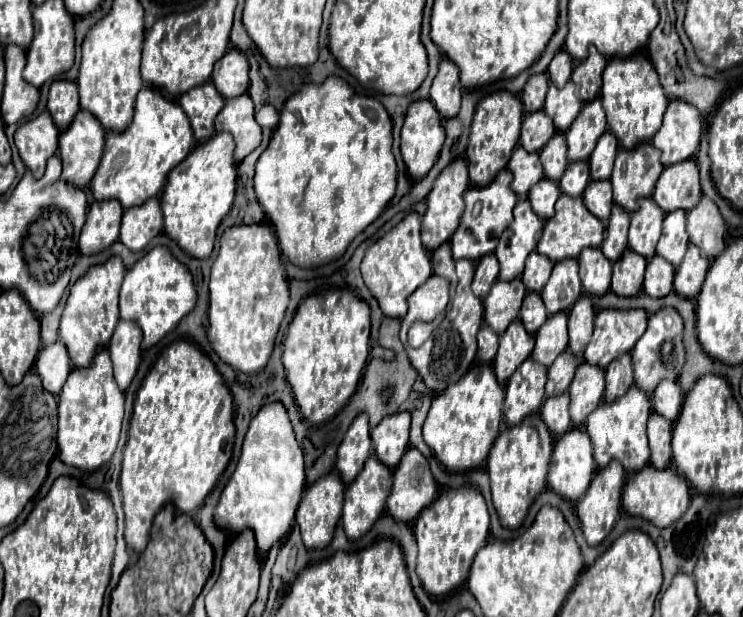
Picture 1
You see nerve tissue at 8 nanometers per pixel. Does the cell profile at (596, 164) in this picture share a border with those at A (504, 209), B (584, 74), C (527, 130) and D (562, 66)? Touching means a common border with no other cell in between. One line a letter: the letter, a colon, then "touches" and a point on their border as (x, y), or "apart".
A: apart
B: apart
C: apart
D: apart

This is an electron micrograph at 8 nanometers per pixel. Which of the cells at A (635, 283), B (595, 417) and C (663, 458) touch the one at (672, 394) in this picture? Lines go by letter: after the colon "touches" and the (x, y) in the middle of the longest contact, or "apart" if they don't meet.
A: apart
B: touches (651, 402)
C: touches (663, 415)

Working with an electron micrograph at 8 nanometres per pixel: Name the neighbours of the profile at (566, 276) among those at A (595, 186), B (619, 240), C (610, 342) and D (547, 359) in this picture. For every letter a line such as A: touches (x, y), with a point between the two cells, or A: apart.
A: apart
B: apart
C: apart
D: touches (558, 312)

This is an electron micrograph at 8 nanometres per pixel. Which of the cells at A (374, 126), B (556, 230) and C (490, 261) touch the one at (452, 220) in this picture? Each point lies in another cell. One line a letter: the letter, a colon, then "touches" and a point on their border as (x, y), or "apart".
A: apart
B: apart
C: apart

